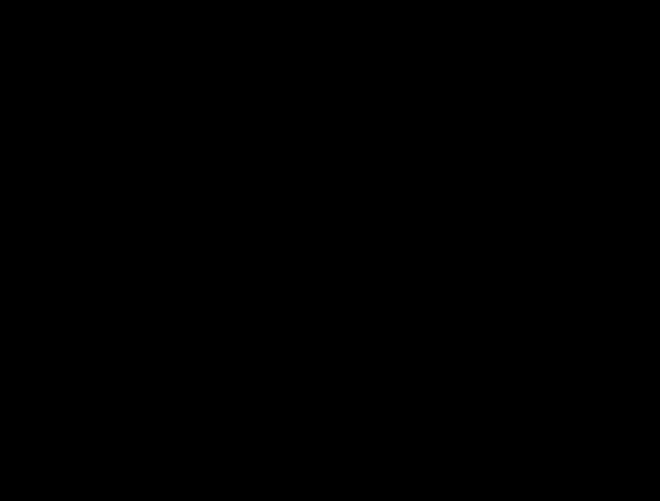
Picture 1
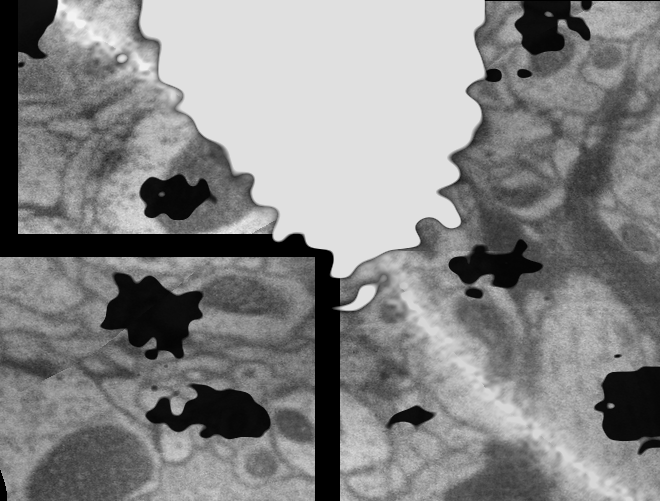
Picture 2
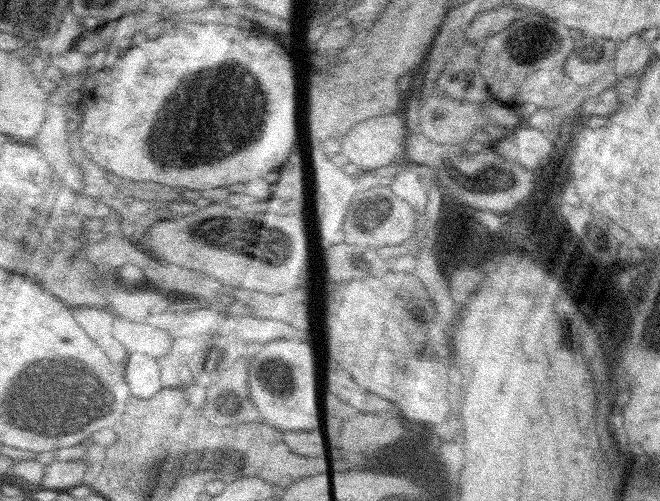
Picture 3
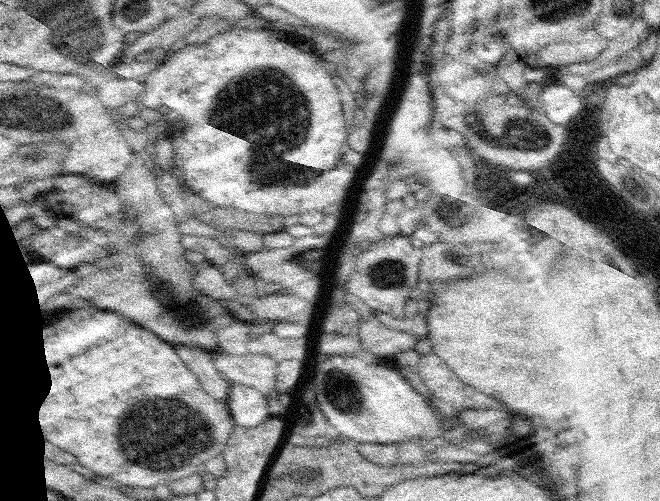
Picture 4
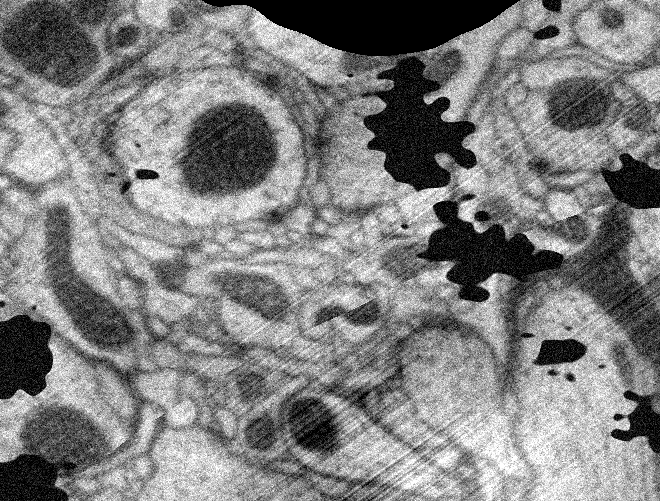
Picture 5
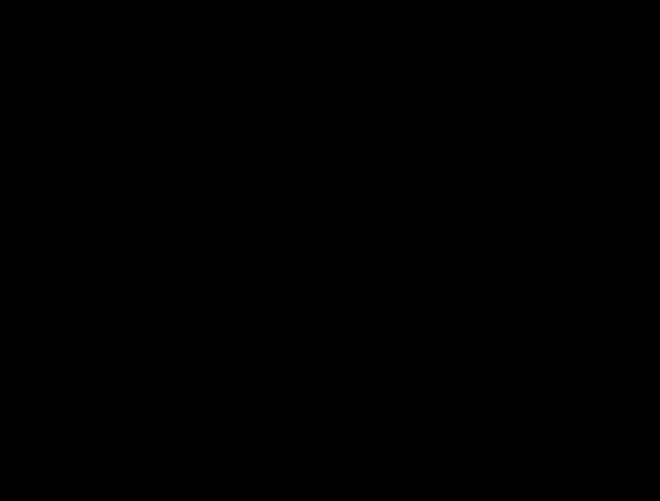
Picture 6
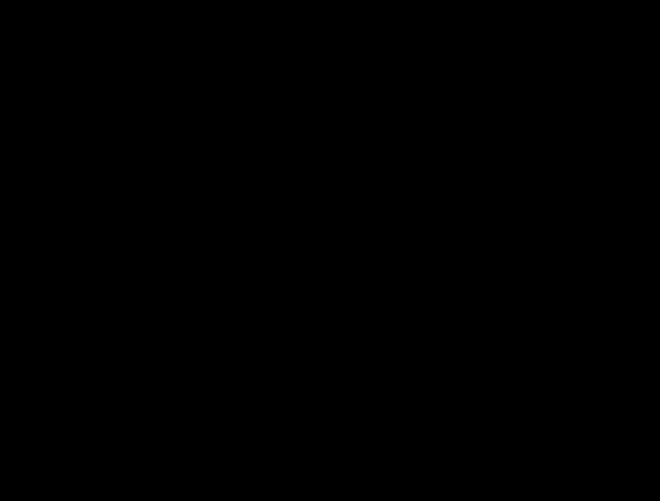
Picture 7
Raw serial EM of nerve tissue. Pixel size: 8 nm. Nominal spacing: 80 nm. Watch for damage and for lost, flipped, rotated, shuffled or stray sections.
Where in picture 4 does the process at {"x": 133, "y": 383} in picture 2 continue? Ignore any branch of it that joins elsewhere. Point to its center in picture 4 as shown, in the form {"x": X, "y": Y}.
{"x": 196, "y": 358}

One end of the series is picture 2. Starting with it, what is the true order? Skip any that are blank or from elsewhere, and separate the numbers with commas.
2, 3, 4, 5

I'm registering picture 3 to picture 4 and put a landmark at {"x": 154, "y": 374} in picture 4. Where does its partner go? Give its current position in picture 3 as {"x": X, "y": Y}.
{"x": 56, "y": 341}

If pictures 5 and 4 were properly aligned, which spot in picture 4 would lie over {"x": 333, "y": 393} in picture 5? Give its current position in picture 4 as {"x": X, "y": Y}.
{"x": 367, "y": 363}

